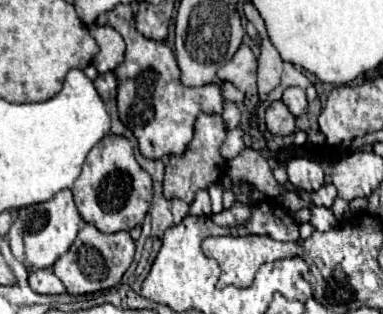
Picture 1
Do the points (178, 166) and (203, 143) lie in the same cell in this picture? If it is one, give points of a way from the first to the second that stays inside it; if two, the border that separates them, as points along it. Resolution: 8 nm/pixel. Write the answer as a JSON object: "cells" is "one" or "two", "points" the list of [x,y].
{"cells":"one","points":[[193,159]]}

